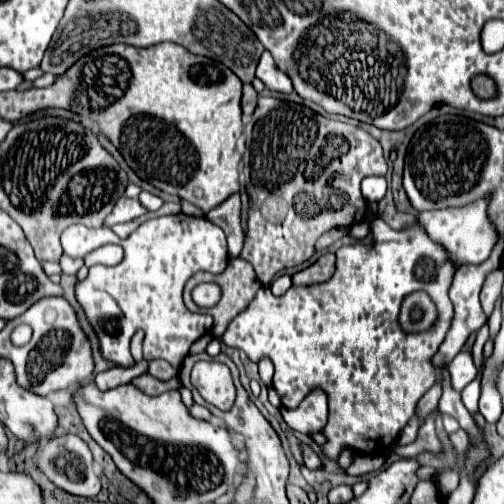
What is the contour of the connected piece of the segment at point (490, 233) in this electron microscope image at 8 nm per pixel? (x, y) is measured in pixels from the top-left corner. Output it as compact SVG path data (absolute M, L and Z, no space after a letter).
M483 199L459 209L449 207L439 211L423 211L417 215L417 221L427 231L427 235L449 253L455 269L469 263L483 263L489 257L493 245L497 243L497 233L487 217L487 203Z

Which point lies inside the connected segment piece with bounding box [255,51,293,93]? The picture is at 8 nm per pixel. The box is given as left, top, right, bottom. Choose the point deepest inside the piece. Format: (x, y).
(274, 79)

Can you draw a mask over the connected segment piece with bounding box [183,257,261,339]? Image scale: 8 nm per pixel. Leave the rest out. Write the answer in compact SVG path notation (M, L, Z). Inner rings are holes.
M235 257L229 259L229 265L227 265L225 273L221 273L221 275L212 275L208 272L198 272L197 275L193 275L193 277L187 281L187 285L185 285L183 299L185 299L185 305L187 305L191 311L209 313L209 315L213 317L213 329L211 329L211 335L219 339L219 335L223 335L223 331L227 329L227 325L229 325L229 323L231 323L231 321L233 321L233 319L235 319L235 317L251 303L251 295L255 295L259 287L261 287L261 283L257 281L253 267L251 267L247 261L243 261L241 257ZM199 277L201 277L201 279L199 279ZM204 282L217 283L217 285L221 287L221 299L219 299L219 303L213 305L213 307L207 307L207 309L205 309L205 307L197 307L197 305L193 303L193 299L191 299L193 287Z

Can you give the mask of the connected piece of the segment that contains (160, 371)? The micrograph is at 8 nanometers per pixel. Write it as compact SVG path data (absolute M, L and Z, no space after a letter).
M155 359L149 363L149 375L153 375L159 381L169 381L173 375L177 375L177 369L171 367L171 363L163 361L163 359Z

